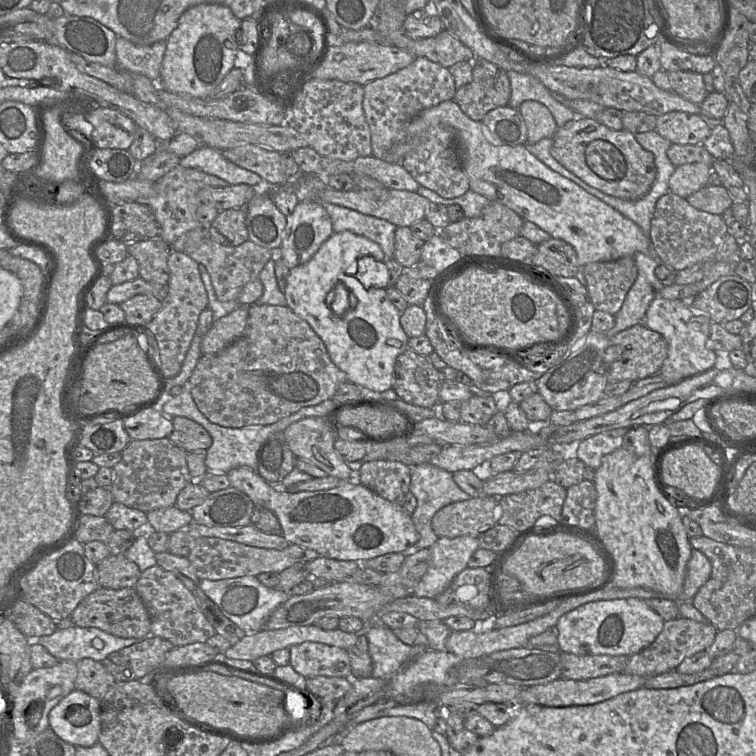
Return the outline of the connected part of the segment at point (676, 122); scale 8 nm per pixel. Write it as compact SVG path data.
M683 111L657 116L655 128L663 138L680 145L700 145L711 130L712 124L702 115Z

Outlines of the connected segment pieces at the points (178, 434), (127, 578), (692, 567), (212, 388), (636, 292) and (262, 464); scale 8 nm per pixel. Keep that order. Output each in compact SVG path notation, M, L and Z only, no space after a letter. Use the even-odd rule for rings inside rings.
M176 416L172 423L173 431L168 438L185 452L206 451L211 446L211 435L196 421Z
M109 555L96 564L98 584L108 589L135 588L141 573L138 565L124 555Z
M692 549L686 567L683 589L677 602L692 602L698 590L709 580L711 571L712 567L708 558L700 551Z
M252 304L248 312L246 334L216 354L202 355L189 378L192 397L201 413L211 422L230 428L275 423L281 418L289 416L302 408L318 405L326 400L332 399L338 387L346 381L346 374L332 362L323 341L304 319L295 314L287 305L274 306L266 304Z
M637 252L633 256L638 276L621 309L615 314L614 326L605 333L609 339L631 326L643 323L649 305L659 297L659 292L665 287L655 275L660 261L653 253Z
M282 431L271 434L257 453L257 472L275 490L286 491L282 480L295 467L296 456L288 446Z

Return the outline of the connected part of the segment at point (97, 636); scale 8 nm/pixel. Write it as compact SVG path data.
M98 628L57 629L51 635L34 639L59 661L80 661L90 658L103 662L106 657L118 650L141 641L138 638L121 638Z

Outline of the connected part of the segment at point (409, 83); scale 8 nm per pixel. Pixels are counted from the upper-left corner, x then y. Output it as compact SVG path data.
M417 57L409 66L366 84L364 86L363 109L371 132L372 156L385 160L391 147L405 138L406 128L416 116L444 101L453 100L456 90L451 71L425 57Z

